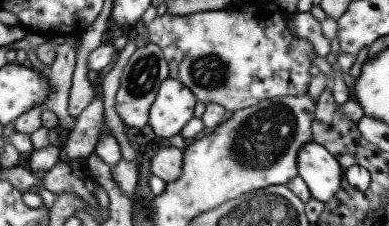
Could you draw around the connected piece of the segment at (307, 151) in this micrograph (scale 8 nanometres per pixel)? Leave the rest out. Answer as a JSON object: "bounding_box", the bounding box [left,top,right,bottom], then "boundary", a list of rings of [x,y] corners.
{"bounding_box":[296,141,343,203],"boundary":[[[314,141],[301,146],[296,155],[296,170],[307,186],[310,196],[325,203],[334,196],[343,181],[339,162]]]}

